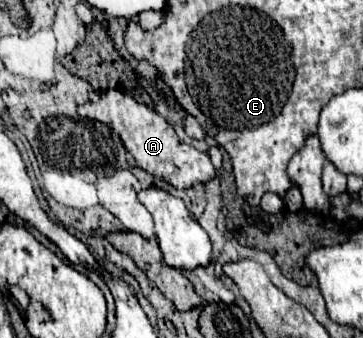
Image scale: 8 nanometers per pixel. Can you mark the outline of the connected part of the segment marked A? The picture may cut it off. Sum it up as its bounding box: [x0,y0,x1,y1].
[95,90,217,188]

